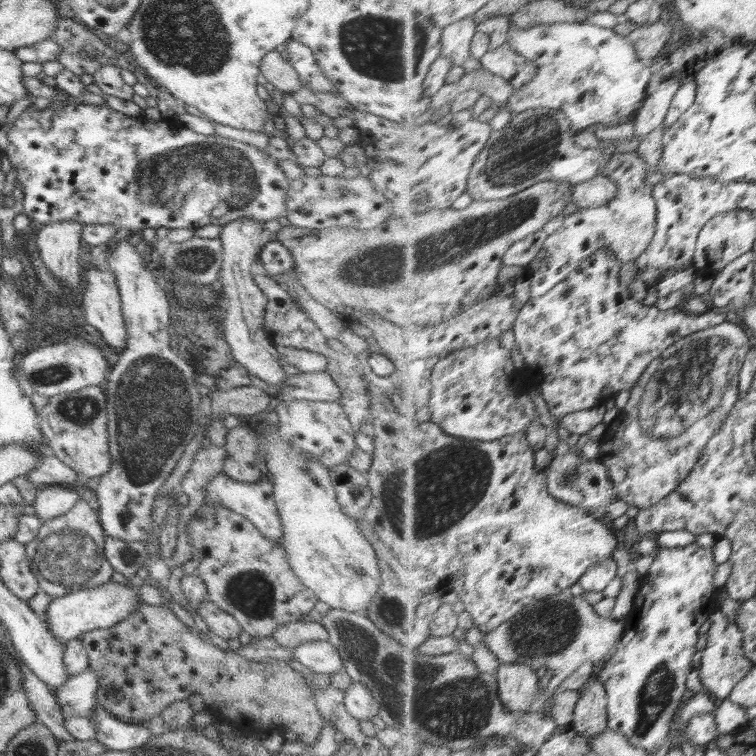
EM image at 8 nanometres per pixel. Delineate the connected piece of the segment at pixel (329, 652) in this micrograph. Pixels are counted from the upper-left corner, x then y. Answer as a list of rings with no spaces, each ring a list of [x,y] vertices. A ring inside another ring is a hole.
[[[328,641],[302,642],[291,649],[292,657],[315,674],[330,675],[343,671],[342,660]]]

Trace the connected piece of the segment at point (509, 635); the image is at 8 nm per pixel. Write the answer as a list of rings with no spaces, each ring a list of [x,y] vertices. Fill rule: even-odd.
[[[568,588],[556,596],[537,601],[518,616],[502,623],[502,626],[498,627],[497,630],[485,633],[483,644],[491,652],[499,656],[499,660],[503,665],[526,664],[528,667],[534,668],[535,671],[546,667],[550,671],[562,672],[562,682],[564,682],[566,678],[570,678],[588,660],[593,661],[596,665],[605,660],[603,668],[606,668],[606,664],[618,652],[619,643],[627,632],[626,626],[626,619],[618,621],[618,619],[598,614],[595,605],[588,603],[588,600],[582,595],[574,596],[574,592]]]

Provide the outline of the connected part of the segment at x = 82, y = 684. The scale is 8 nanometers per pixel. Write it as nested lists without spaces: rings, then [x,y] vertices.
[[[88,668],[83,674],[68,677],[65,684],[56,688],[53,696],[64,719],[88,717],[97,706],[97,691],[97,675]]]

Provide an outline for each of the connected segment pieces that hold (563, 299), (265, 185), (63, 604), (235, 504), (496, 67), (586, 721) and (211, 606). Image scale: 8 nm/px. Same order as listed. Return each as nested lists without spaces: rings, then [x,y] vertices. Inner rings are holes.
[[[610,248],[598,250],[576,272],[552,292],[539,298],[530,299],[523,308],[514,326],[516,342],[525,357],[525,372],[533,384],[541,388],[552,416],[558,427],[568,414],[593,409],[604,404],[620,390],[633,390],[649,366],[662,356],[678,340],[720,324],[728,324],[732,315],[712,309],[707,314],[688,314],[678,306],[669,310],[658,310],[658,306],[644,306],[643,302],[629,296],[628,285],[620,285],[619,270],[623,263]]]
[[[85,103],[68,104],[63,108],[47,107],[44,110],[32,110],[32,108],[28,107],[6,130],[6,140],[8,140],[8,146],[6,146],[6,150],[2,155],[8,156],[12,168],[16,170],[15,182],[24,193],[24,198],[22,198],[24,215],[37,227],[51,223],[73,221],[80,225],[115,226],[116,231],[126,230],[132,233],[140,233],[147,228],[186,228],[194,231],[205,225],[224,227],[234,220],[241,219],[266,223],[271,220],[287,218],[289,214],[289,209],[285,204],[287,191],[289,190],[289,179],[278,165],[278,159],[269,156],[265,150],[258,150],[258,148],[244,142],[216,134],[199,134],[185,127],[178,118],[161,118],[160,120],[153,120],[145,116],[139,118],[119,113],[117,110],[105,105]]]
[[[110,580],[102,586],[54,597],[46,609],[46,624],[54,638],[62,645],[68,645],[72,639],[80,639],[85,633],[95,629],[108,629],[130,615],[140,603],[139,588],[129,583],[120,584]]]
[[[224,473],[212,477],[206,485],[205,500],[216,500],[223,507],[229,508],[247,518],[257,529],[276,544],[282,546],[282,524],[276,512],[276,502],[274,502],[274,492],[272,483],[262,478],[257,483],[238,482]]]
[[[510,42],[496,50],[490,50],[482,58],[482,65],[492,73],[506,78],[516,90],[528,86],[538,74],[536,63],[518,54]]]
[[[592,673],[582,687],[575,710],[573,730],[588,738],[606,733],[609,728],[609,695],[606,684]]]
[[[209,600],[195,606],[198,614],[208,625],[210,632],[220,638],[235,643],[242,632],[239,622],[224,610],[220,610],[214,602]]]

